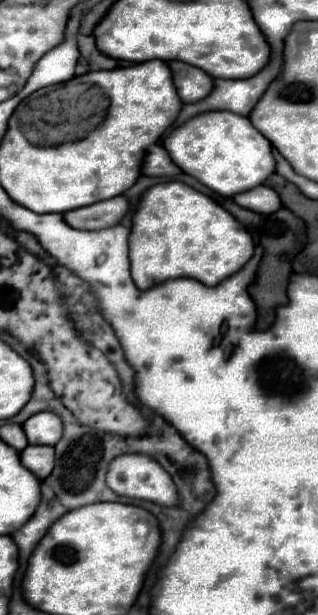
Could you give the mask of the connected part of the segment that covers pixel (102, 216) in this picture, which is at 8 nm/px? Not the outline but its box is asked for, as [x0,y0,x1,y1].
[64,196,128,230]

